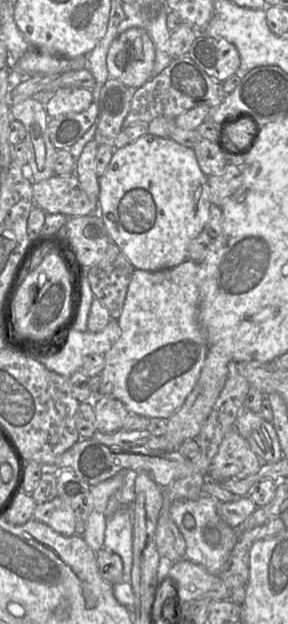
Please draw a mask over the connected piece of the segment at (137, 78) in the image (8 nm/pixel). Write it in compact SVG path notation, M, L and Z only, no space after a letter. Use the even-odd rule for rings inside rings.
M129 28L113 40L106 62L110 78L130 88L139 88L151 79L154 43L145 29Z

